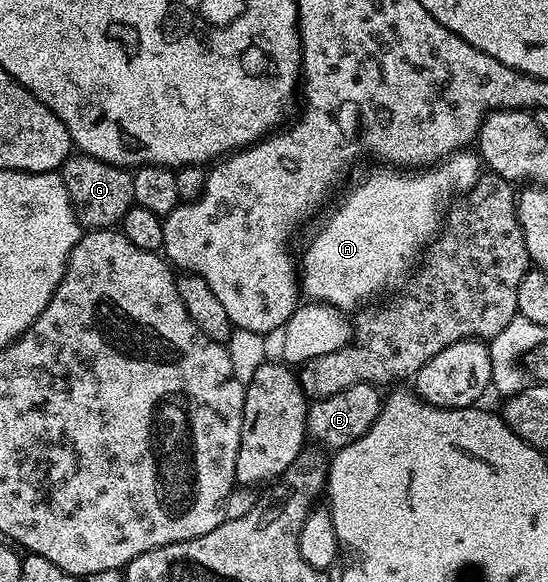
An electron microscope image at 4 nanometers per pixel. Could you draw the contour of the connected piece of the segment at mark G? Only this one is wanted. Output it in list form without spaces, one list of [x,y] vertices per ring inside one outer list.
[[[72,154],[64,161],[59,174],[72,199],[76,218],[85,229],[116,228],[125,214],[134,207],[134,186],[129,169],[119,168],[83,154]]]

